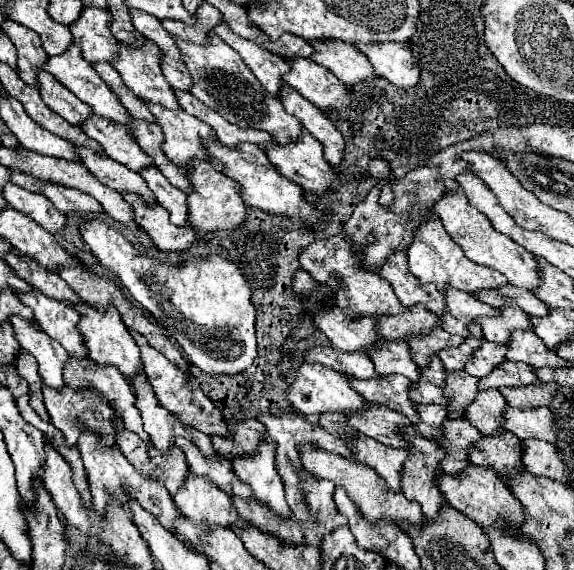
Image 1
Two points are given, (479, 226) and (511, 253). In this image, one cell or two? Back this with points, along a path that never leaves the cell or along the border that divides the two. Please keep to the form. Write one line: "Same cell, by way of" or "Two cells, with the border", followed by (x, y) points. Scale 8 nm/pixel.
Same cell, by way of (493, 243)

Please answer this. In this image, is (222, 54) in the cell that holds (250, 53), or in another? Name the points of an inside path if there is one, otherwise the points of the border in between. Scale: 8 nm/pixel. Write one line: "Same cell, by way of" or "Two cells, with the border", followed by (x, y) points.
Two cells, with the border (213, 32), (223, 39), (229, 47), (235, 49), (245, 62), (245, 65), (249, 67), (253, 75), (262, 83), (262, 86), (271, 95), (278, 97)

